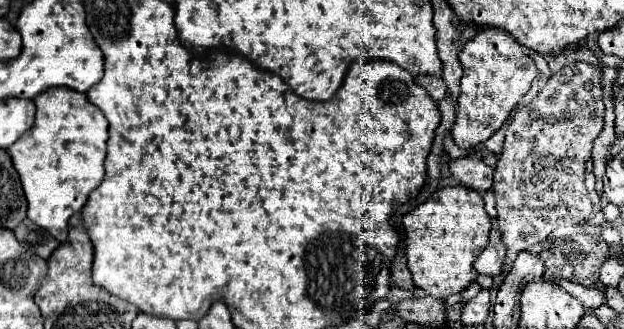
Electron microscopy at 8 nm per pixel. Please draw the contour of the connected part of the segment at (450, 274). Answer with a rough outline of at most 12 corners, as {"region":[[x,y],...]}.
{"region":[[466,186],[402,216],[406,266],[434,298],[476,280],[490,216]]}

